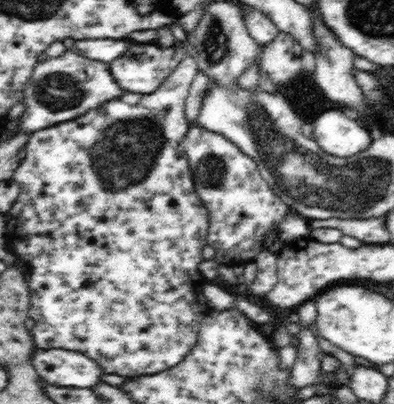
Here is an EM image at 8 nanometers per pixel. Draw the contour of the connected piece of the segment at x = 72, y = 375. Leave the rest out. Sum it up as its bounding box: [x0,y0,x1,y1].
[32,348,105,388]

